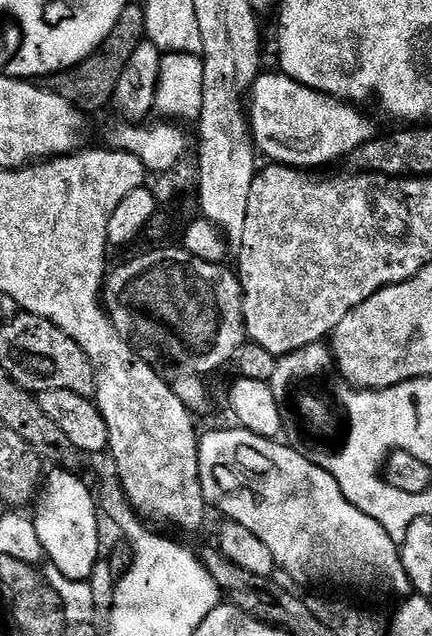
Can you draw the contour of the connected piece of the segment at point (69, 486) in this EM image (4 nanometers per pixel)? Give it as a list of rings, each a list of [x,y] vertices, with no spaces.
[[[56,467],[50,473],[45,476],[34,505],[33,529],[38,531],[38,539],[49,562],[71,580],[89,580],[101,556],[97,502],[95,505],[89,487],[78,477],[79,474],[63,467]]]

